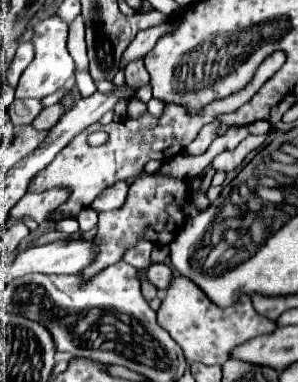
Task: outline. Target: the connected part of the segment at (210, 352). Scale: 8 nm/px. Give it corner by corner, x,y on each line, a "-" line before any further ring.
174,275
166,289
162,305
158,309
158,323
172,335
176,343
180,343
182,351
188,353
188,361
198,361
204,365
222,365
228,361
230,351
236,345
248,341
250,337
276,329
274,321
254,311
250,297
242,297
240,303
222,309
218,305
212,305
212,301
208,301
200,287
180,275

